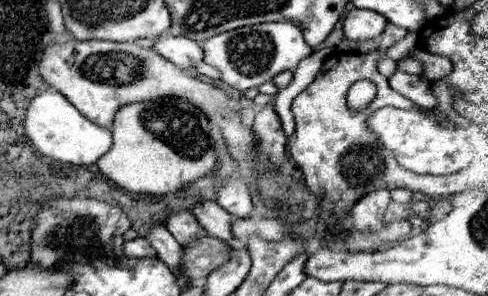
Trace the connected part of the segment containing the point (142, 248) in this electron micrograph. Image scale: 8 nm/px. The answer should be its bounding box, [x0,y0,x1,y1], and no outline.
[124,237,156,257]

